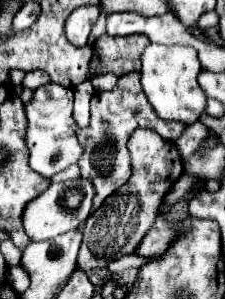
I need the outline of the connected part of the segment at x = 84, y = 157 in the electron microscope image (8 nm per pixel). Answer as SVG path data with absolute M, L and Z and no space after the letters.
M129 73L125 77L119 77L119 83L115 85L113 91L101 91L93 95L91 123L87 129L77 131L77 139L81 141L81 147L85 147L85 153L81 153L81 161L79 161L81 177L89 179L97 191L93 199L93 209L97 209L121 185L125 185L125 181L129 181L131 155L127 149L127 141L129 141L129 135L139 127L149 127L157 131L165 141L175 143L187 125L177 125L177 121L161 121L157 113L153 113L141 89L139 73Z

